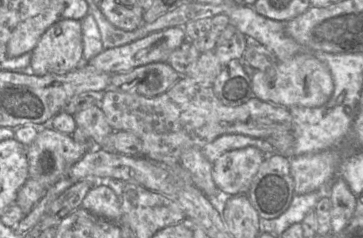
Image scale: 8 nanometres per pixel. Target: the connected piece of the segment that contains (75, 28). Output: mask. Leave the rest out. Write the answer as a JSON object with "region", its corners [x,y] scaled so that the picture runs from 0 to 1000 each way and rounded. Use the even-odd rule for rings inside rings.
{"region":[[[171,80],[140,105],[85,218],[74,311],[179,311],[215,286],[229,252],[223,84]]]}

